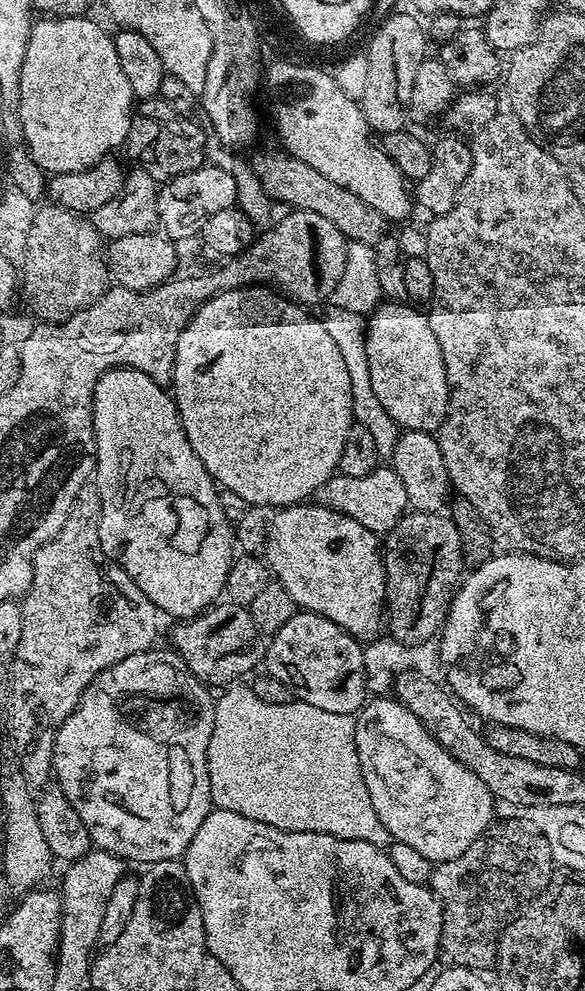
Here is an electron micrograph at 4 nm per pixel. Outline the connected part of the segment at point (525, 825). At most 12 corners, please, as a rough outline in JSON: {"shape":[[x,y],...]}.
{"shape":[[493,823],[432,869],[443,955],[483,969],[554,875],[547,838]]}

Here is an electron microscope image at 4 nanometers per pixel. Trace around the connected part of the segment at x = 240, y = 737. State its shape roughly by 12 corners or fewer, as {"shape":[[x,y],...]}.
{"shape":[[215,701],[215,807],[381,846],[356,722]]}

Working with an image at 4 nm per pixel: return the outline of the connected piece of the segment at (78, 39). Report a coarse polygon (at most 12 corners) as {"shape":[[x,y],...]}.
{"shape":[[92,18],[33,23],[20,130],[48,174],[128,139],[134,97]]}

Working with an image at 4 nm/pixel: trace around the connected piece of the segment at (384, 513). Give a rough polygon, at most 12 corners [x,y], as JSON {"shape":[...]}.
{"shape":[[391,466],[339,474],[315,503],[386,534],[409,511]]}

